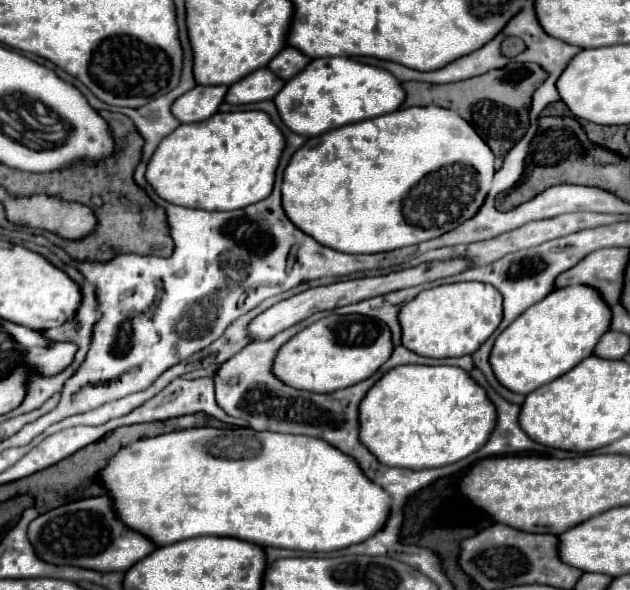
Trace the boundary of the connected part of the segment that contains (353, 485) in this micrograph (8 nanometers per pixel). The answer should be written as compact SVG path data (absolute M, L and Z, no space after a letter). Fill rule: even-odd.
M190 428L180 432L162 434L156 438L142 438L128 448L122 448L112 456L112 460L104 466L100 472L102 484L108 488L110 498L114 500L116 512L128 528L138 530L140 534L150 536L156 544L172 544L186 538L196 536L232 536L240 540L248 540L260 546L276 546L276 548L290 548L290 550L302 550L302 552L334 552L344 550L352 544L362 544L362 540L368 540L368 536L374 536L384 526L384 520L388 520L388 494L384 488L376 488L368 476L364 476L364 470L352 460L352 456L340 452L338 448L332 448L326 440L318 440L312 436L294 436L294 434L278 434L278 432L256 432L252 428L232 428L232 430L220 430L220 428Z

